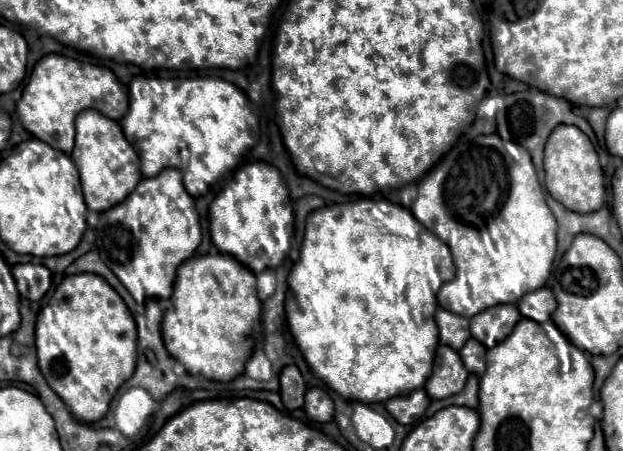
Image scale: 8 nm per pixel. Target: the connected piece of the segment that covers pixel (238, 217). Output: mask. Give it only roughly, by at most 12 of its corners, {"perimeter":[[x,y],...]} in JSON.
{"perimeter":[[236,170],[210,205],[220,253],[256,275],[286,258],[294,213],[280,171]]}

